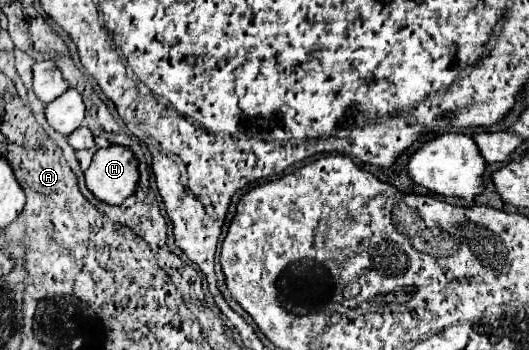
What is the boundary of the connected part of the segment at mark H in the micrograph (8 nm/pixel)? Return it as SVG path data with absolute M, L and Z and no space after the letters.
M112 144L100 148L92 156L90 168L84 172L88 190L102 202L122 204L136 192L138 186L138 158L126 146Z

